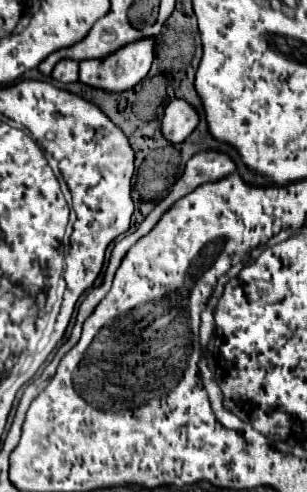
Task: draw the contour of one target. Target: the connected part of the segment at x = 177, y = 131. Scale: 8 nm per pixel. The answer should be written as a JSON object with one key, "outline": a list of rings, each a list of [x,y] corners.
{"outline":[[[171,100],[161,120],[161,134],[171,144],[181,144],[199,124],[197,112],[183,100]]]}

